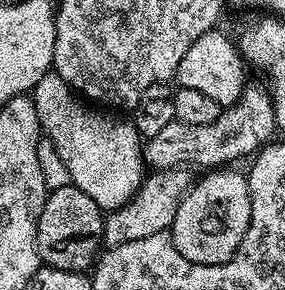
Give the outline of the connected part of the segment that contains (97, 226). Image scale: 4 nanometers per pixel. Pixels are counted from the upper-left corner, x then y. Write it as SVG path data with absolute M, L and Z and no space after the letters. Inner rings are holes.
M73 184L49 191L44 208L38 213L34 237L41 265L77 274L89 271L100 257L105 232L104 212L88 192Z

